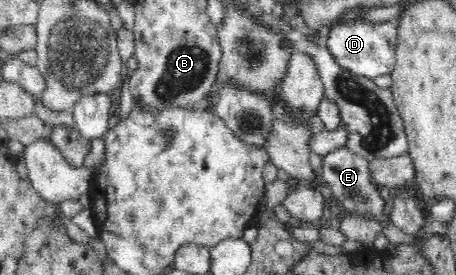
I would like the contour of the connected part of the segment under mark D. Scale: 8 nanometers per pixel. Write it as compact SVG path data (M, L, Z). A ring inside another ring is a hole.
M396 21L341 23L330 30L324 44L335 57L335 61L353 74L370 79L390 74L396 64L395 42L397 42Z

